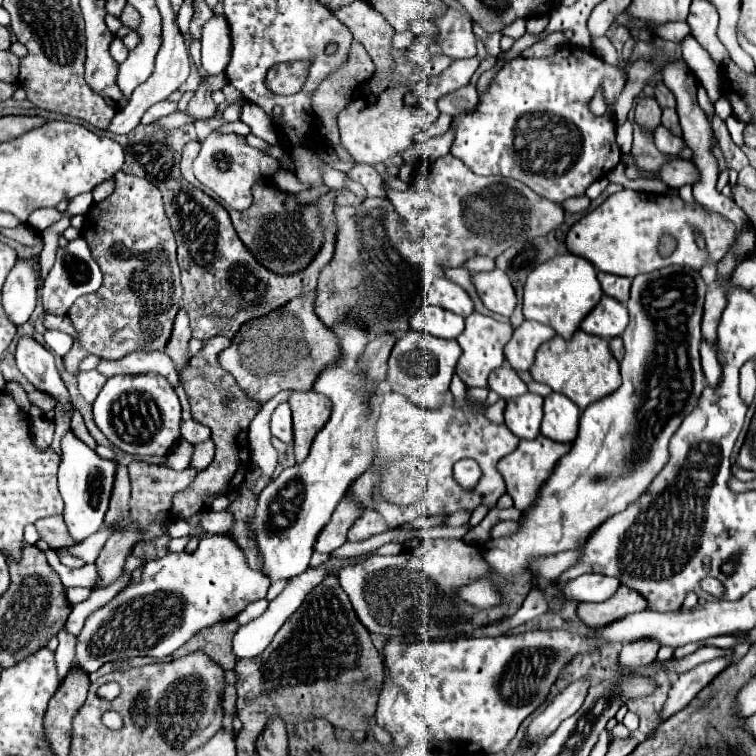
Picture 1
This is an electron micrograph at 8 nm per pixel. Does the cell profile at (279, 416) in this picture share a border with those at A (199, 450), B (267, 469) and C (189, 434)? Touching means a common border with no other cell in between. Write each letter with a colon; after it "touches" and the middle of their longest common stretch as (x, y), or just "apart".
A: apart
B: touches (271, 416)
C: apart

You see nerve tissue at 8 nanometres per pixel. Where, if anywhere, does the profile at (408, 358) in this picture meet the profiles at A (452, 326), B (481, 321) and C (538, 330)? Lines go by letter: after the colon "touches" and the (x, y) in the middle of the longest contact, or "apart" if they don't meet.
A: touches (432, 334)
B: touches (459, 356)
C: apart

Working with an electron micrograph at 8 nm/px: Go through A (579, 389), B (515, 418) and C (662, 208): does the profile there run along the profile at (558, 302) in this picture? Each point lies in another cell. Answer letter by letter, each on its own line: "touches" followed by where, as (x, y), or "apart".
A: touches (570, 337)
B: apart
C: touches (584, 258)

